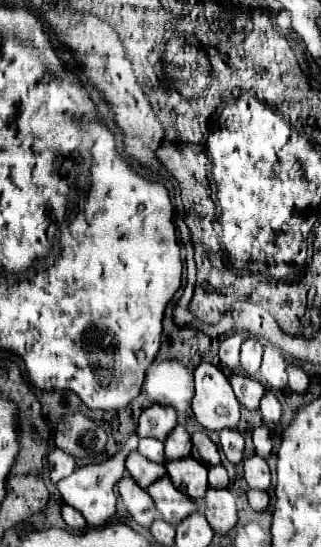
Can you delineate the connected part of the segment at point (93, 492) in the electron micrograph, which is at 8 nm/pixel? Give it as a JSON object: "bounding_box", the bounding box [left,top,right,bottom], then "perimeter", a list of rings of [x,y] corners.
{"bounding_box":[58,434,138,528],"perimeter":[[[134,434],[124,446],[122,450],[106,460],[106,462],[100,462],[100,464],[88,464],[88,466],[82,466],[78,468],[76,472],[72,472],[68,478],[60,480],[58,482],[58,490],[62,494],[62,500],[70,506],[74,506],[90,526],[98,528],[98,526],[104,526],[110,518],[114,518],[116,514],[116,502],[118,502],[118,496],[116,496],[116,484],[120,482],[120,478],[124,476],[124,460],[126,460],[126,454],[128,450],[136,450],[138,446],[138,436]]]}

